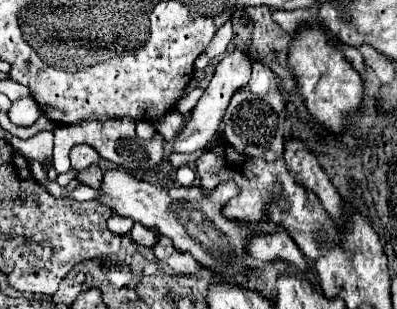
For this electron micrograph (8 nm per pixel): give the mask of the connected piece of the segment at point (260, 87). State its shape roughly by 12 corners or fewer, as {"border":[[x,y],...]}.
{"border":[[254,62],[234,92],[222,138],[238,152],[278,160],[286,102],[276,76]]}

